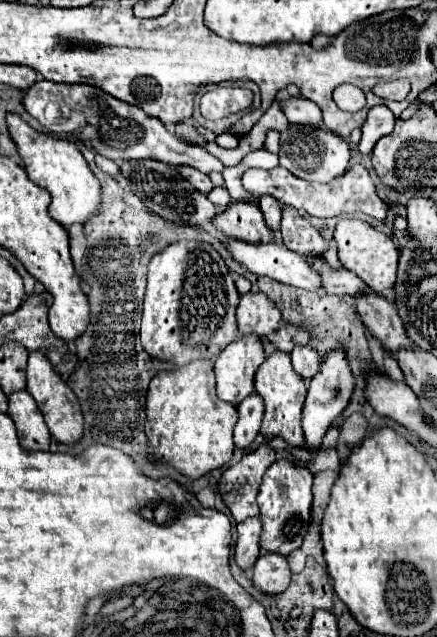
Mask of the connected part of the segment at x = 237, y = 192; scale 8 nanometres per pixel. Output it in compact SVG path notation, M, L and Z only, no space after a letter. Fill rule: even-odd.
M242 163L236 165L236 167L226 167L226 169L222 171L224 181L228 183L228 191L230 191L232 199L244 199L244 201L254 201L254 203L258 203L260 197L248 193L248 191L242 187L242 173L244 173L244 171L246 171L246 167L244 167Z

